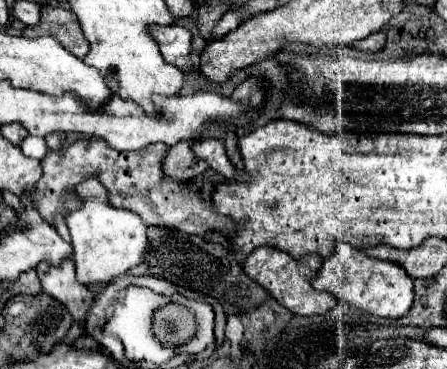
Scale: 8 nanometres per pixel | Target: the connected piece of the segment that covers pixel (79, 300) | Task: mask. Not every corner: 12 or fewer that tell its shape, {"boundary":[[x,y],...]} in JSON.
{"boundary":[[74,262],[36,266],[46,294],[80,322],[94,294],[76,280]]}

